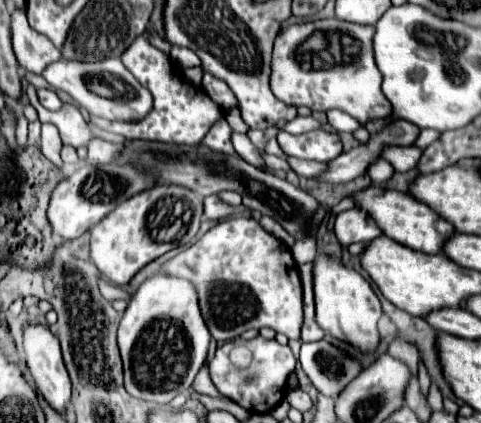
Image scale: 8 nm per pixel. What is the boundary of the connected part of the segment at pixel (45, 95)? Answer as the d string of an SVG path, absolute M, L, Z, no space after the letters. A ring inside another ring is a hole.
M38 90L38 98L42 102L42 106L48 106L48 110L60 110L62 108L62 102L58 100L58 96L54 92L48 92L48 90Z

